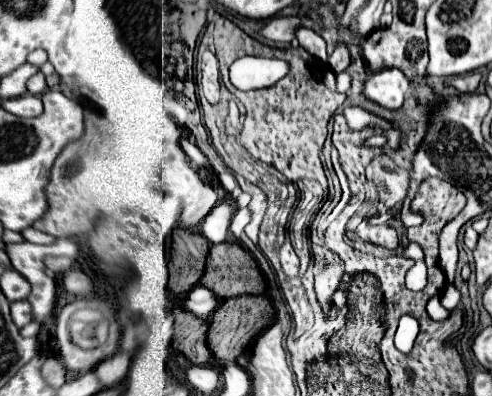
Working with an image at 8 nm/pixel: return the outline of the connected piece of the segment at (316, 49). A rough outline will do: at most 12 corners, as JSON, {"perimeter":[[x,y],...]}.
{"perimeter":[[310,28],[296,32],[300,46],[326,62],[326,42]]}

